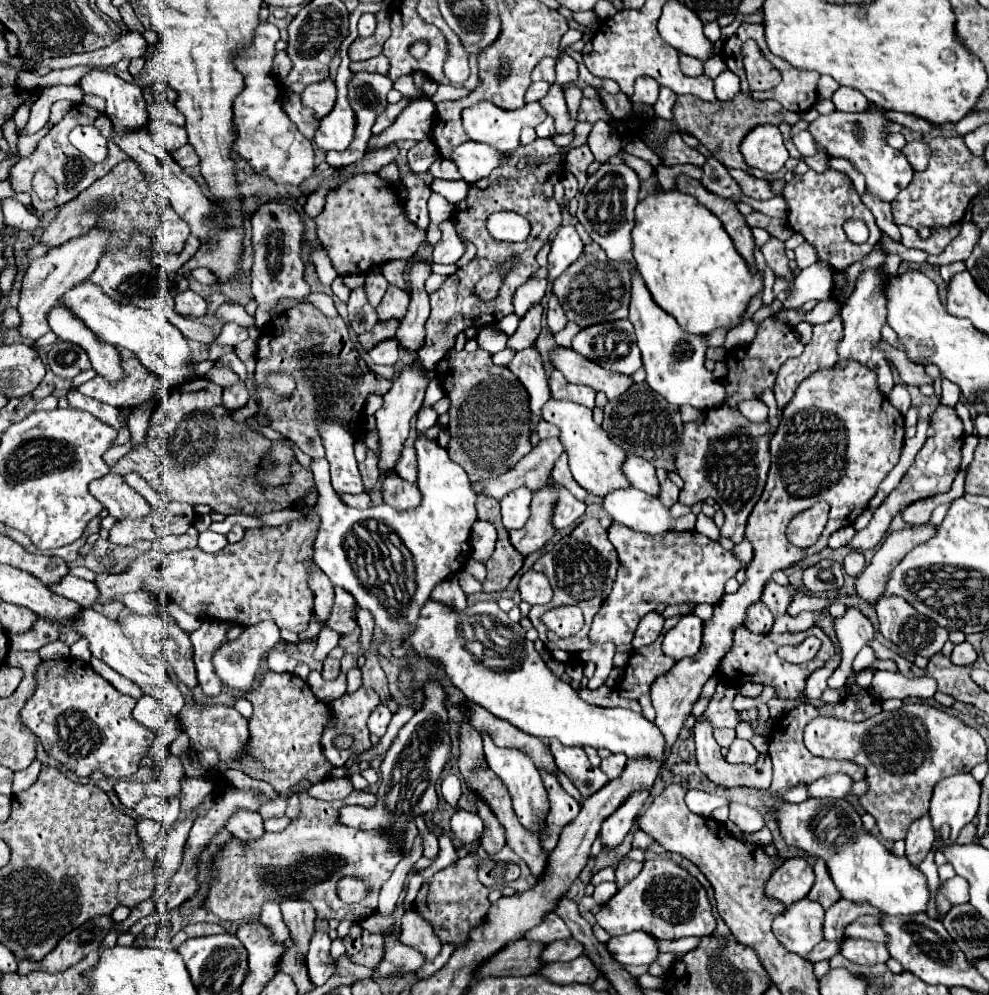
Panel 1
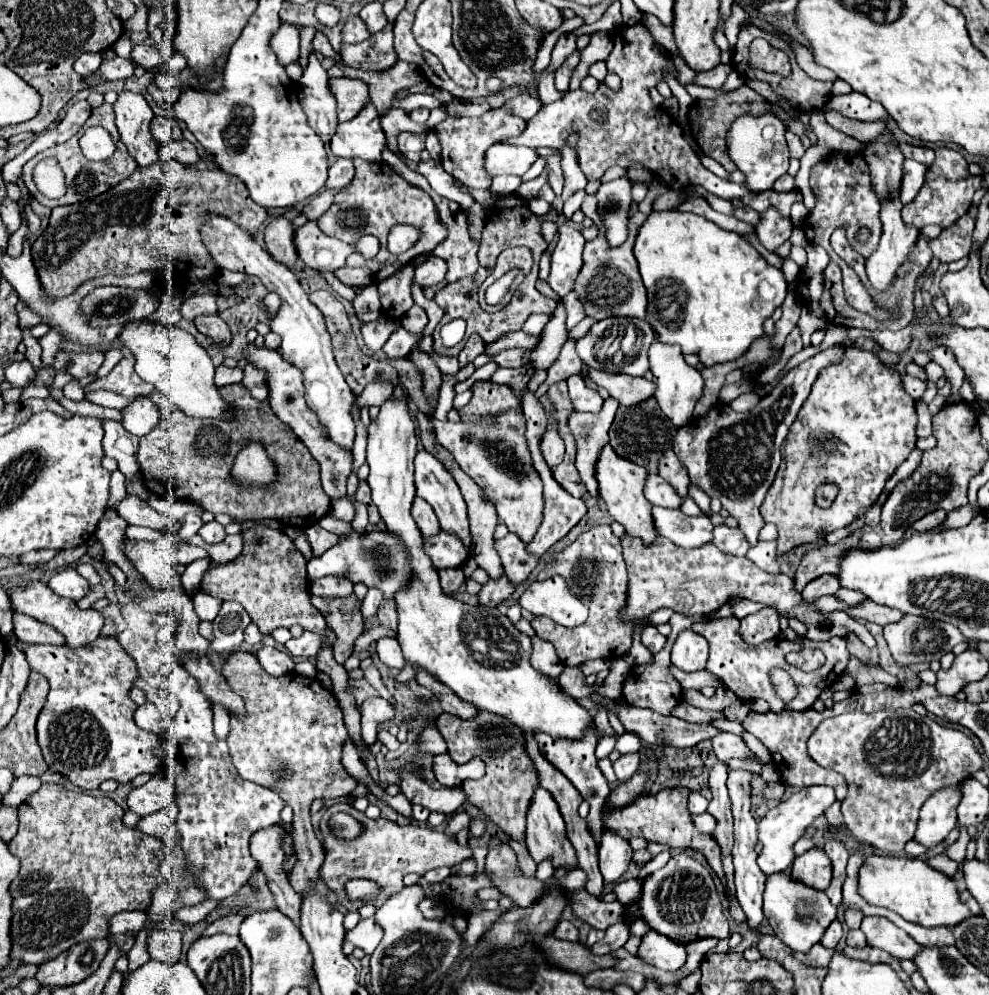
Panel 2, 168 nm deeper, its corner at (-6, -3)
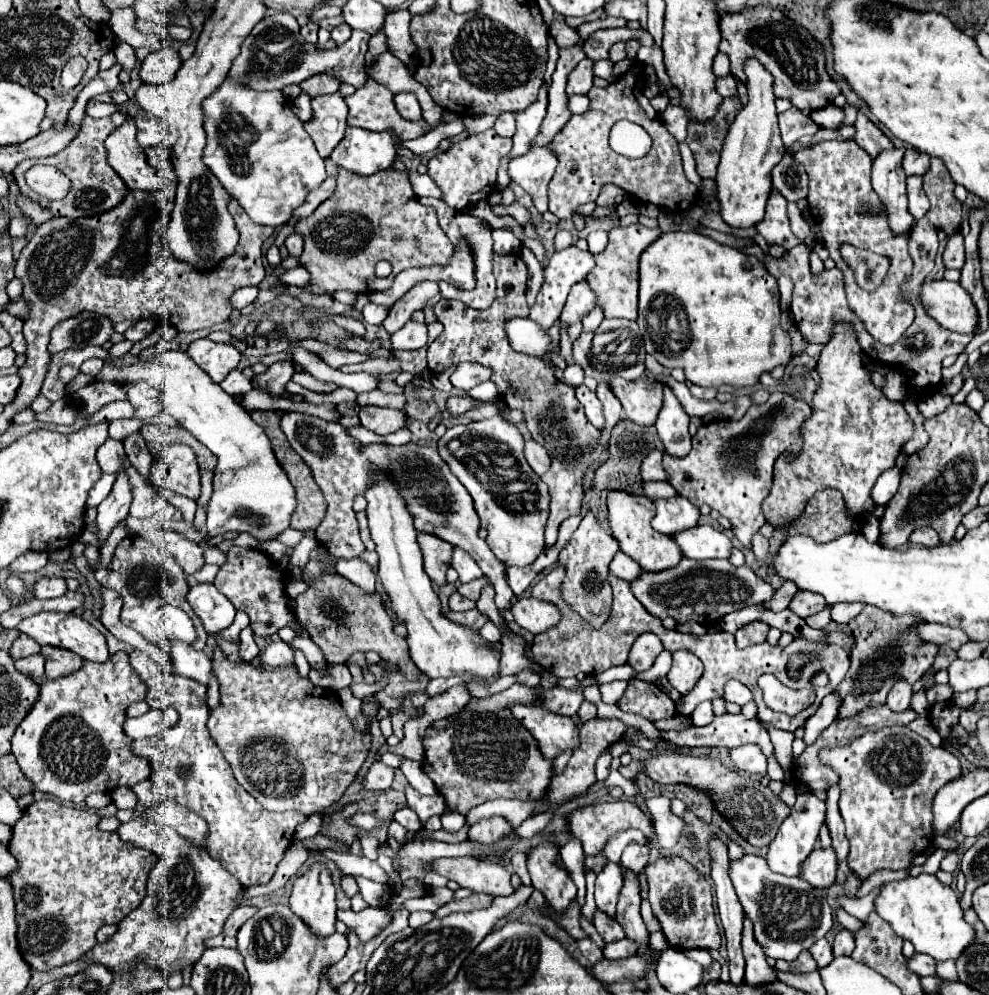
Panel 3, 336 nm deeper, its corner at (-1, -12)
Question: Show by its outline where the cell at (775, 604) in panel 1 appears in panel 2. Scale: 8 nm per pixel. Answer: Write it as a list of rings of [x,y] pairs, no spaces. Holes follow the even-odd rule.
[[[624,533],[622,537],[622,549],[624,549],[624,561],[628,565],[628,593],[626,593],[626,605],[620,611],[622,621],[636,621],[644,619],[652,611],[660,607],[670,607],[682,615],[710,615],[718,611],[732,595],[740,595],[742,599],[758,601],[762,605],[774,607],[776,611],[790,611],[796,605],[814,607],[820,613],[832,613],[832,611],[844,611],[854,619],[862,621],[874,621],[878,625],[888,625],[898,619],[902,619],[904,613],[896,609],[888,609],[884,605],[874,603],[872,599],[864,601],[862,605],[848,605],[840,601],[838,597],[824,595],[822,599],[816,599],[814,603],[806,603],[802,599],[800,591],[794,591],[794,581],[786,575],[770,575],[750,563],[746,557],[734,557],[726,555],[720,549],[716,549],[712,543],[706,547],[694,547],[694,549],[682,549],[668,539],[658,537],[654,543],[644,543],[638,537],[632,537],[630,533]]]

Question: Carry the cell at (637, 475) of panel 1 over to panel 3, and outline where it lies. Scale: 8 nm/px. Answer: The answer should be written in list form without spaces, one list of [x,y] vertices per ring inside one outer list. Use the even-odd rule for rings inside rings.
[[[675,496],[669,500],[657,500],[655,508],[657,508],[657,514],[651,524],[657,532],[667,534],[667,536],[695,528],[701,516],[699,508],[689,504],[689,500],[681,496]]]

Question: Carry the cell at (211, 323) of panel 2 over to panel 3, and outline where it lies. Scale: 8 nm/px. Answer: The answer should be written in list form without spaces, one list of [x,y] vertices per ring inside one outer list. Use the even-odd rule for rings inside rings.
[[[209,338],[203,340],[195,340],[187,354],[195,360],[195,364],[209,374],[209,378],[215,384],[221,384],[227,374],[237,368],[239,360],[241,360],[241,352],[233,346],[233,344],[217,344],[211,342]]]

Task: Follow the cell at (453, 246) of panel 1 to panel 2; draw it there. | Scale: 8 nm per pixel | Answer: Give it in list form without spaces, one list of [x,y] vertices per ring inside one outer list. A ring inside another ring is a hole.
[[[430,257],[424,265],[420,265],[414,273],[414,281],[418,281],[422,287],[428,287],[428,285],[436,285],[444,279],[448,267],[446,267],[446,261],[440,259],[440,257]]]

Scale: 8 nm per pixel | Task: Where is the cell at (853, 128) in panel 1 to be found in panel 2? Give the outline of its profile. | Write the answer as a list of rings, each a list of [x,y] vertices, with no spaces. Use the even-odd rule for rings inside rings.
[[[904,159],[904,177],[902,177],[902,189],[900,189],[900,201],[904,205],[910,203],[920,191],[920,187],[924,185],[924,175],[926,175],[926,167],[922,163]]]

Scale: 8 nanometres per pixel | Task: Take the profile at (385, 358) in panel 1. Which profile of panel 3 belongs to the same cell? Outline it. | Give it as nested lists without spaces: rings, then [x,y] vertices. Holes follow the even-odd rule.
[[[409,320],[399,332],[391,336],[393,350],[417,350],[427,344],[427,326],[423,322]]]

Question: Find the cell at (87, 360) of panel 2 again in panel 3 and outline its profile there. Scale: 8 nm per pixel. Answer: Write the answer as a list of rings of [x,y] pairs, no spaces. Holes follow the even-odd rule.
[[[91,358],[91,360],[87,360],[83,366],[81,366],[81,372],[83,374],[87,374],[87,376],[97,376],[99,372],[101,372],[101,368],[103,368],[103,360],[99,360],[99,358]]]

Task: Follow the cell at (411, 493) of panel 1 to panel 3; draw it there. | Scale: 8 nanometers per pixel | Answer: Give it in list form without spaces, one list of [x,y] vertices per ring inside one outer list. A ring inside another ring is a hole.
[[[419,534],[417,542],[419,542],[419,548],[421,548],[423,560],[425,560],[425,572],[427,572],[427,576],[435,584],[439,584],[439,586],[447,584],[445,572],[451,566],[453,546],[449,542],[445,542],[445,540],[439,540],[433,534]]]

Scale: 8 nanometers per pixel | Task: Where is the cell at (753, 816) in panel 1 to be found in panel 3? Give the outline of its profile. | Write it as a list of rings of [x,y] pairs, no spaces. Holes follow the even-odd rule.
[[[813,792],[799,794],[795,806],[791,808],[789,818],[785,818],[785,822],[779,826],[779,832],[769,846],[769,852],[767,852],[769,868],[777,874],[783,874],[783,876],[799,876],[801,874],[801,864],[811,854],[823,820],[825,820],[825,802],[819,800]]]

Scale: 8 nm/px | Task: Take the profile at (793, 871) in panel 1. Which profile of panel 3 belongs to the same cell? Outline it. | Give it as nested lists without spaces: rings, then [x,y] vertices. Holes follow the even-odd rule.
[[[815,848],[801,866],[801,878],[815,888],[829,888],[835,882],[837,856],[833,848]]]

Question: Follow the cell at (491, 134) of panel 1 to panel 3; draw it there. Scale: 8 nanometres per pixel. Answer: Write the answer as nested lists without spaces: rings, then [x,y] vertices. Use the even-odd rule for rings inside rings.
[[[635,64],[627,74],[623,74],[617,82],[609,84],[607,88],[591,88],[589,90],[589,108],[585,114],[581,116],[571,116],[571,120],[565,124],[565,128],[553,138],[553,142],[549,144],[553,148],[553,152],[559,158],[559,166],[555,170],[555,176],[549,184],[549,210],[557,216],[557,218],[571,218],[573,210],[585,202],[595,202],[601,188],[605,184],[613,184],[619,186],[621,190],[625,190],[633,200],[639,202],[649,202],[655,204],[659,208],[665,208],[667,212],[685,212],[693,206],[693,202],[699,198],[699,190],[695,184],[691,184],[683,172],[683,164],[681,164],[681,154],[677,148],[675,140],[653,140],[651,152],[639,160],[631,160],[625,158],[621,154],[615,154],[609,146],[609,130],[617,120],[629,120],[635,122],[639,126],[643,126],[649,134],[649,100],[641,94],[643,90],[643,78],[641,78],[641,64]]]

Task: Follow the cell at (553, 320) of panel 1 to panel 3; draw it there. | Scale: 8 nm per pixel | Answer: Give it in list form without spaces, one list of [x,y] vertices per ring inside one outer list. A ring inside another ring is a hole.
[[[583,278],[581,282],[577,282],[567,298],[567,304],[561,312],[561,322],[565,324],[573,324],[577,320],[581,320],[589,310],[595,308],[595,294],[587,284],[587,278]]]

